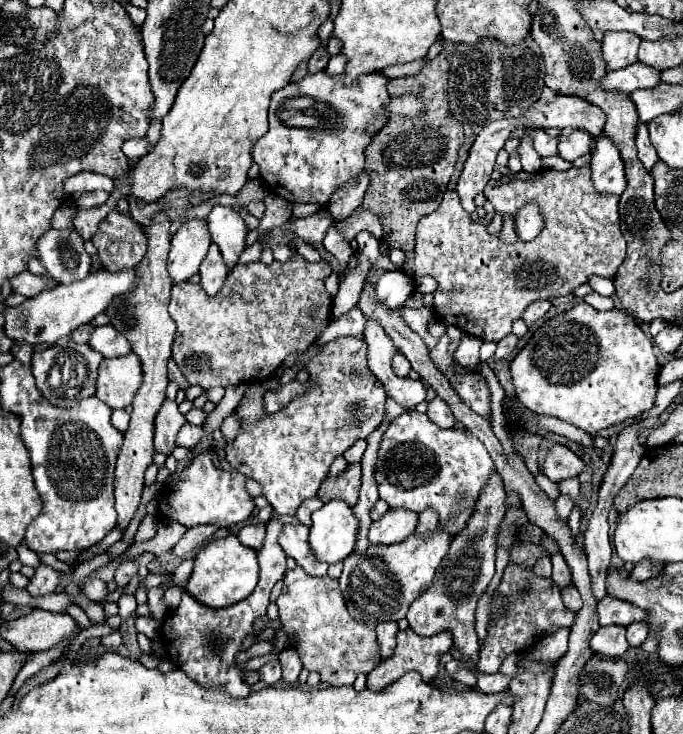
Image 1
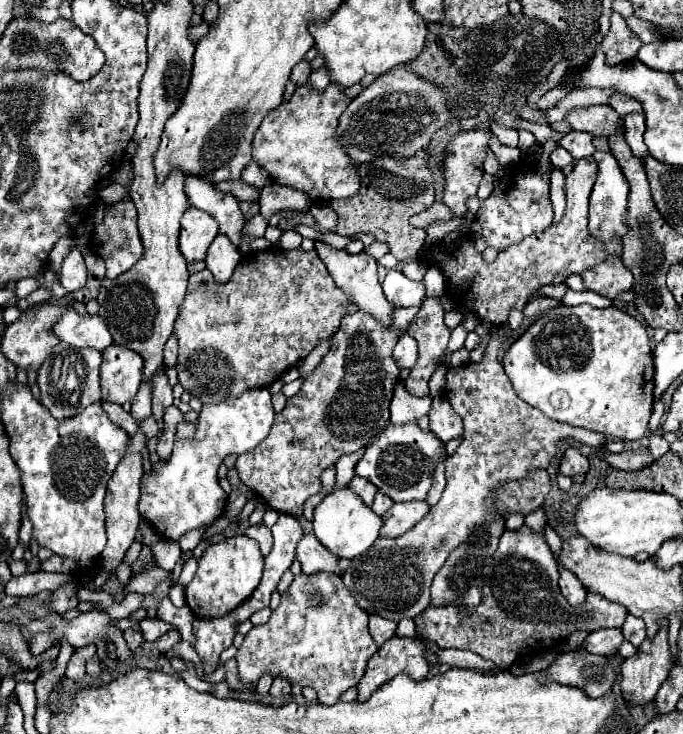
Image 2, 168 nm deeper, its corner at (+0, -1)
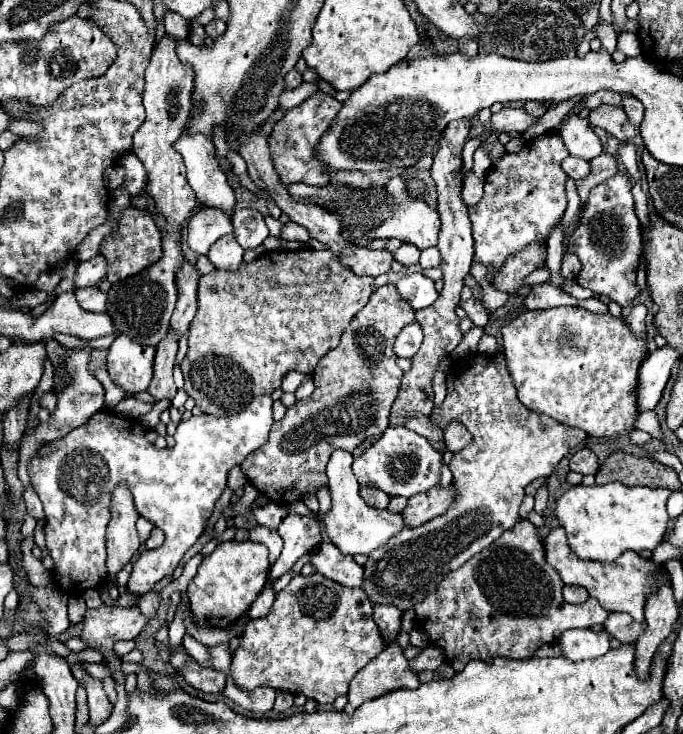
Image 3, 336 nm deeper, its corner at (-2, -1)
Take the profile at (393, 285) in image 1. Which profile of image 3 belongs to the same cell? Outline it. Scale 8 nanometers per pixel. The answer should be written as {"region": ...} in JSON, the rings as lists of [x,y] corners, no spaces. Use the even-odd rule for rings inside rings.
{"region":[[[413,273],[413,275],[405,275],[401,277],[397,283],[395,283],[399,295],[409,301],[409,305],[419,311],[419,309],[425,309],[429,305],[435,303],[437,299],[437,291],[435,291],[435,285],[431,279],[423,277],[421,273]]]}

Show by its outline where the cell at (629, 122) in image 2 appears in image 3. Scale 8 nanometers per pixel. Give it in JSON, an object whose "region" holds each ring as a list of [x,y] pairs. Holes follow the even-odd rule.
{"region":[[[625,95],[625,97],[623,97],[623,109],[625,109],[629,121],[639,129],[639,127],[641,127],[641,121],[643,121],[643,115],[645,115],[641,101],[637,101],[637,99]]]}

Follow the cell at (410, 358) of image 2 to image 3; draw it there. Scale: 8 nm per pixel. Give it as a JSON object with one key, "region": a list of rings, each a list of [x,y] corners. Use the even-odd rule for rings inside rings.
{"region":[[[411,323],[409,327],[405,327],[395,341],[395,355],[397,357],[405,357],[405,359],[413,359],[415,353],[419,351],[423,343],[423,333],[421,327],[417,323]]]}

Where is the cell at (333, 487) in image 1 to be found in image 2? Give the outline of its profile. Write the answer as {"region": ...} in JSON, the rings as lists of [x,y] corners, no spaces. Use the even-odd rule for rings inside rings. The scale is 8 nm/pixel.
{"region":[[[353,477],[349,487],[365,501],[365,505],[371,505],[373,499],[375,499],[375,493],[377,493],[377,487],[373,483],[369,483],[367,479],[361,479],[361,477]]]}

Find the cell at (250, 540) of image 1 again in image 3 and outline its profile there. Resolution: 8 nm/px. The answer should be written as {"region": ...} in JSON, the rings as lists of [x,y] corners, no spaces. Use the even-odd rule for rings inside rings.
{"region":[[[257,525],[255,529],[251,529],[249,539],[267,545],[267,549],[269,549],[269,561],[271,561],[271,563],[277,561],[277,557],[279,557],[279,553],[281,553],[281,547],[283,547],[283,541],[281,541],[281,537],[279,537],[279,533],[277,533],[275,529]]]}

